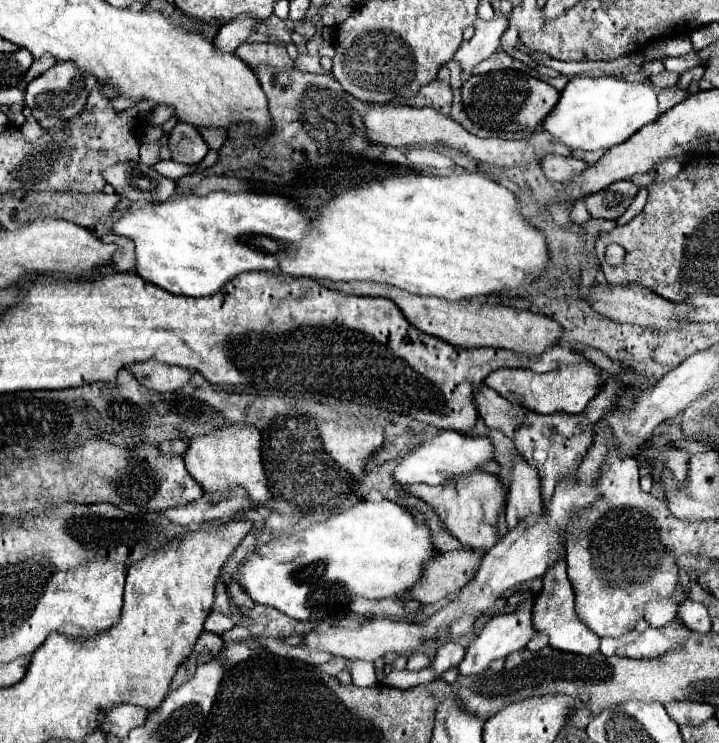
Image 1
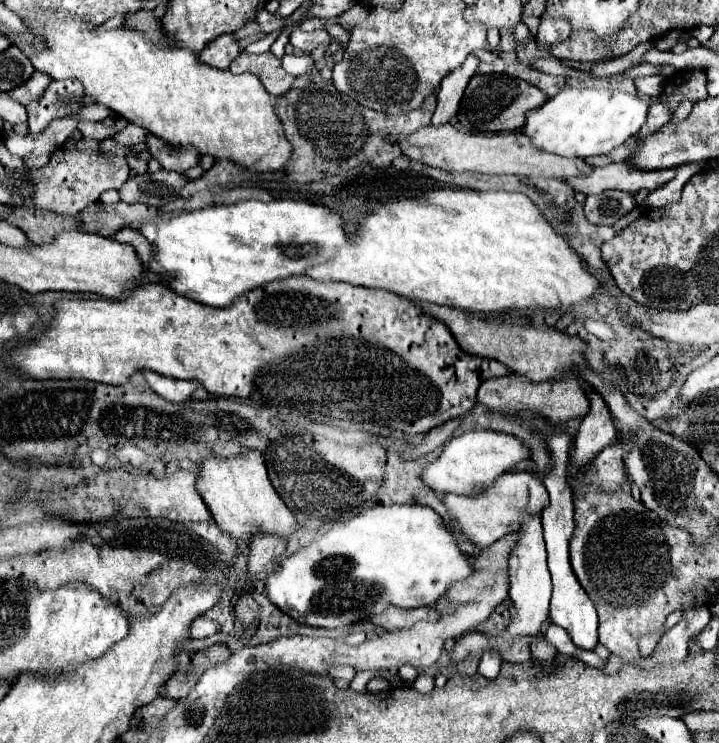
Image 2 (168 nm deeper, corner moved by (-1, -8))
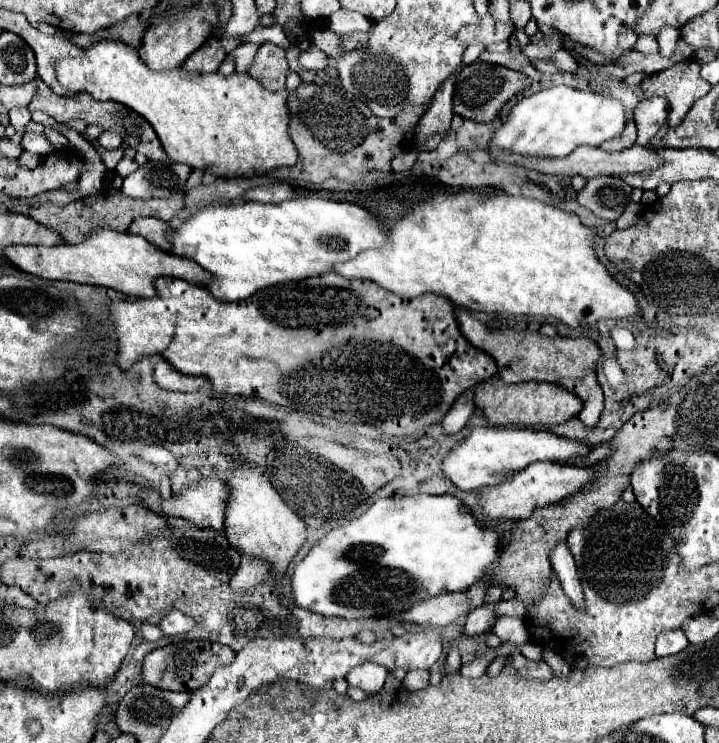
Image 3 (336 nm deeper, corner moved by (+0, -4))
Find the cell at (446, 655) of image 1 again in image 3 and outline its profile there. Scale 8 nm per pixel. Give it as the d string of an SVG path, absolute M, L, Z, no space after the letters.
M483 604L481 608L469 612L467 626L463 628L463 634L467 638L477 638L477 636L485 634L495 624L495 620L497 620L497 616L495 616L495 604Z

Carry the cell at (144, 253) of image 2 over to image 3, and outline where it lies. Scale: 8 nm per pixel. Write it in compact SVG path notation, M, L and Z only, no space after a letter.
M135 218L127 232L143 236L147 242L157 246L159 250L169 252L167 230L169 230L169 226L165 222L161 222L161 220L157 220L157 218Z

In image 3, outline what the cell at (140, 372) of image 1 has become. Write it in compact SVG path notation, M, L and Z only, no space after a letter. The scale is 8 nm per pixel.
M157 360L153 364L153 380L163 390L171 390L171 392L197 392L201 386L207 384L207 380L203 376L179 374L165 360Z

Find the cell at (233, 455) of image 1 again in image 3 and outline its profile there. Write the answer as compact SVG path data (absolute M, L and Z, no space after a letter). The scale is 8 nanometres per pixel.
M237 468L225 480L229 488L225 510L225 536L241 554L267 558L277 574L283 574L291 558L305 542L305 522L281 500L271 482L257 468Z

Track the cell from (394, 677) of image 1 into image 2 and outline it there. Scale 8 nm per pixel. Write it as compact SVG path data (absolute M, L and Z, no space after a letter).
M420 674L414 682L412 682L412 688L418 690L418 692L430 692L434 688L434 676L430 674Z

